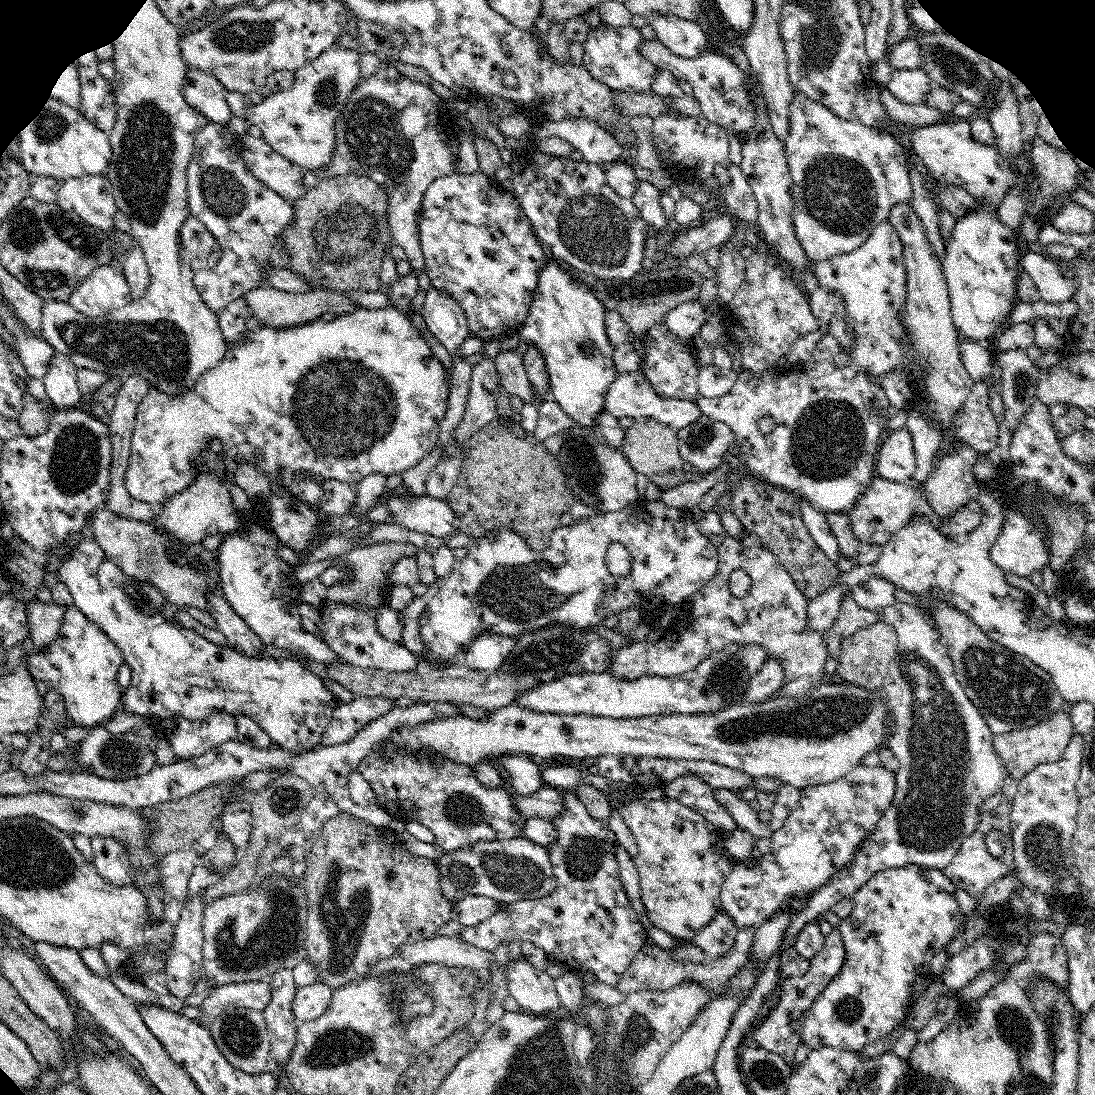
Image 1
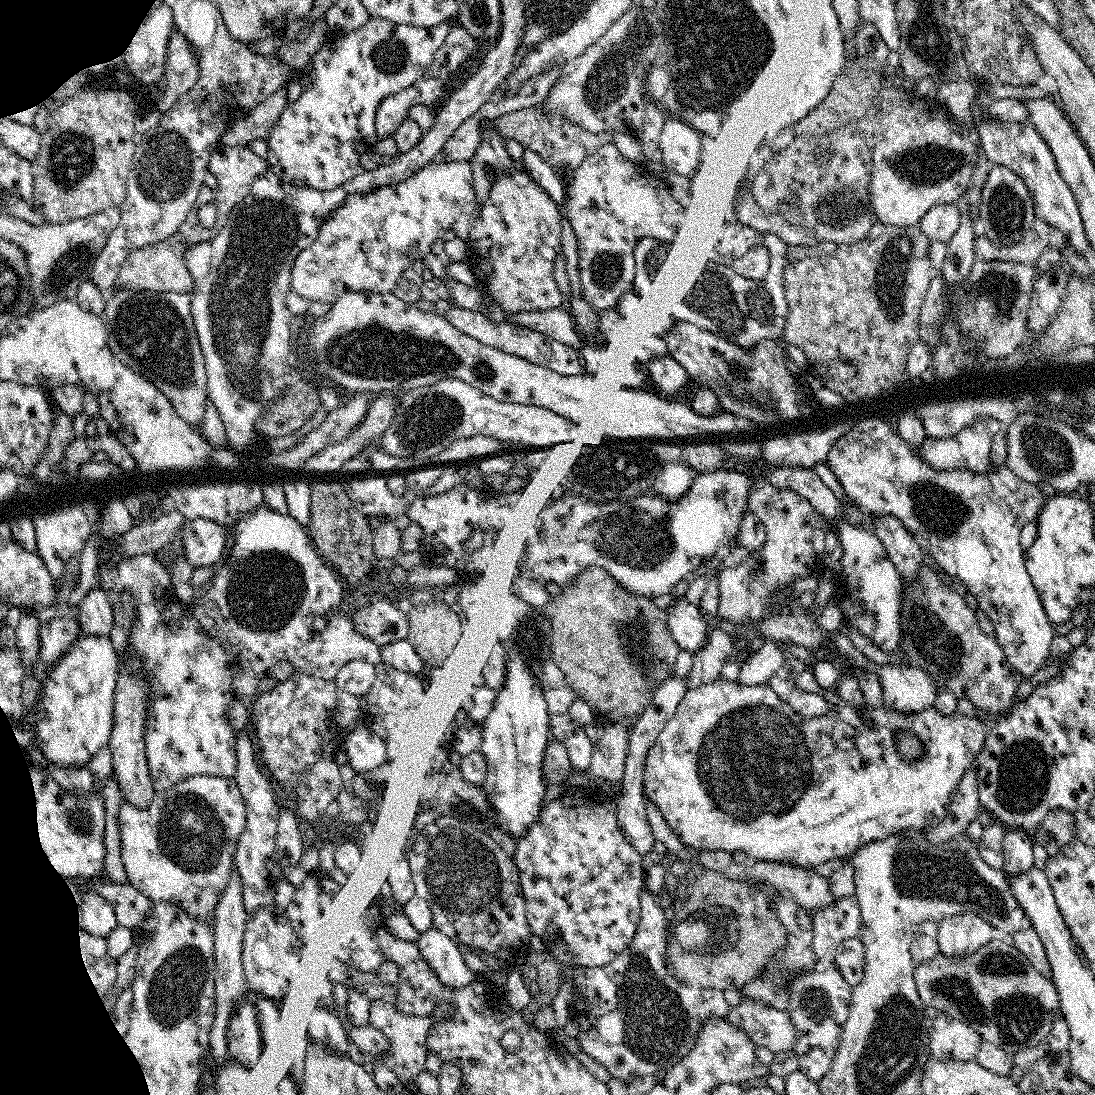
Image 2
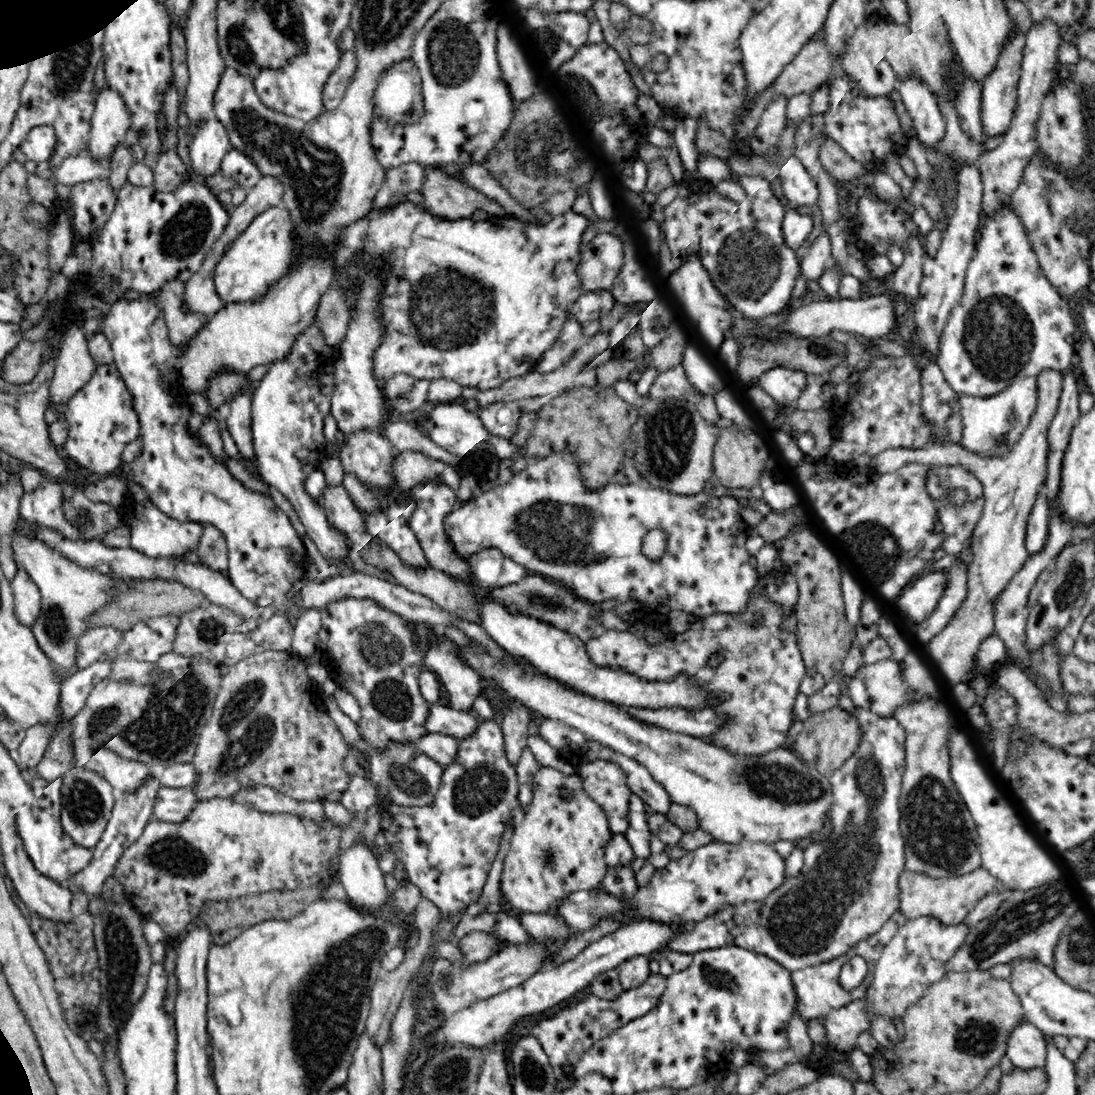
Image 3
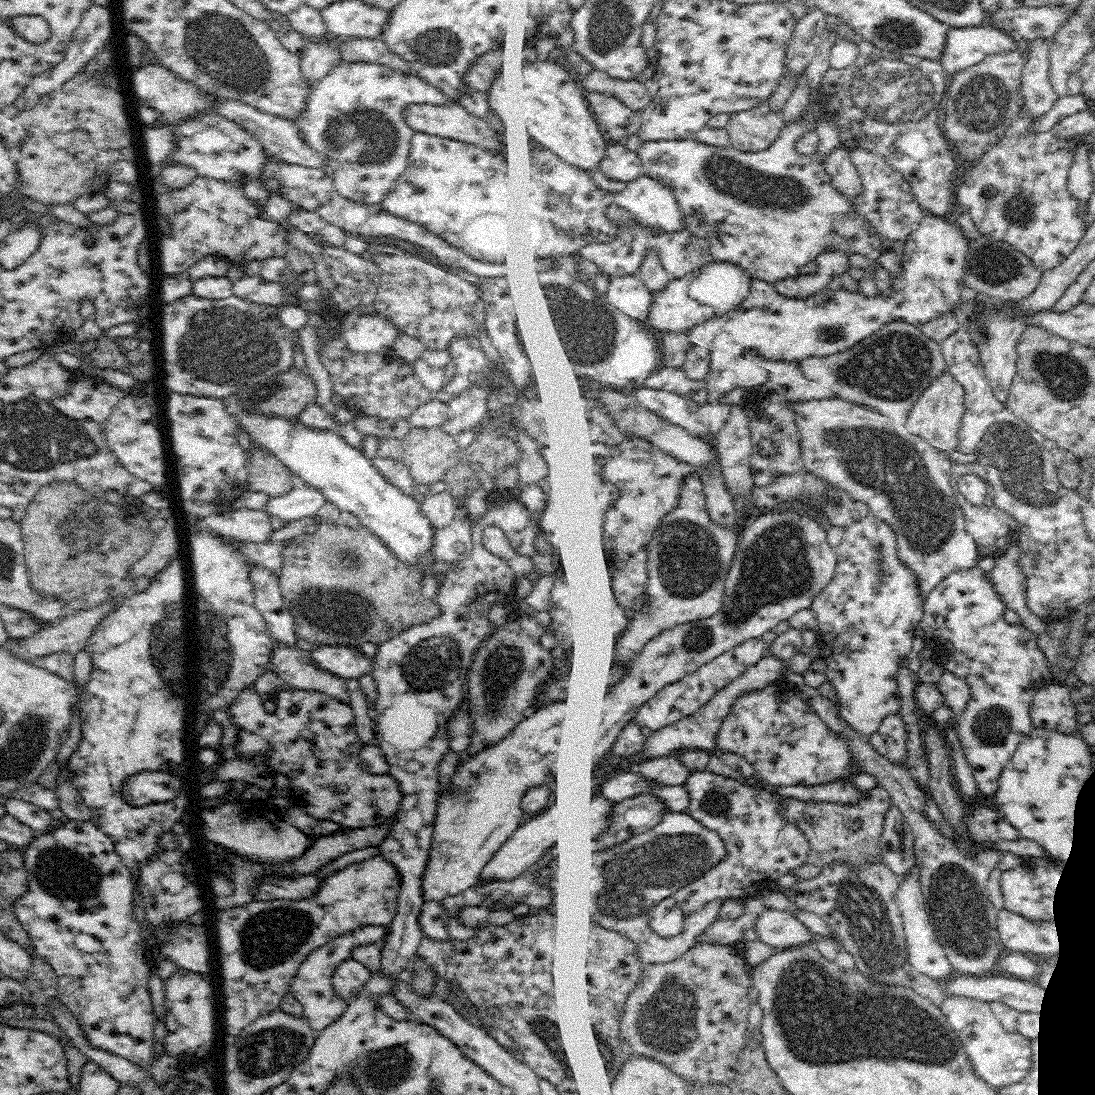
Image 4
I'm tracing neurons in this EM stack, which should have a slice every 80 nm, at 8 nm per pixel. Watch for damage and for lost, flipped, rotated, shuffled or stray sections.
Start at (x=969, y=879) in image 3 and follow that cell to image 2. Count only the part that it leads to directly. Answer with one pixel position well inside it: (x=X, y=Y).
(x=162, y=265)

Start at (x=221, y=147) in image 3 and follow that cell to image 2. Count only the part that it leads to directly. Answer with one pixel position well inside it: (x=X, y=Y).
(x=1017, y=854)

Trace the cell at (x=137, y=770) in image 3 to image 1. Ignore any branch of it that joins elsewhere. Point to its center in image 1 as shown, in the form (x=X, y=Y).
(x=254, y=996)

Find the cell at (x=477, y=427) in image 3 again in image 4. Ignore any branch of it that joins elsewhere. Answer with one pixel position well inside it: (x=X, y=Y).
(x=347, y=661)

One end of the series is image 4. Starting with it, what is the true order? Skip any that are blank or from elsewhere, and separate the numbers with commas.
4, 2, 1, 3

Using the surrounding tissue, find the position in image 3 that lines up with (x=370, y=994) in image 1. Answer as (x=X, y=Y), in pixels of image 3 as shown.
(x=219, y=822)

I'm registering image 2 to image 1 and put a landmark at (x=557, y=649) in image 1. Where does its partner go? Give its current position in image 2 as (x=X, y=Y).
(x=600, y=470)

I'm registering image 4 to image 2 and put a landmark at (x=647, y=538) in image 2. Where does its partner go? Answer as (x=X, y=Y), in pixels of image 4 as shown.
(x=427, y=672)

